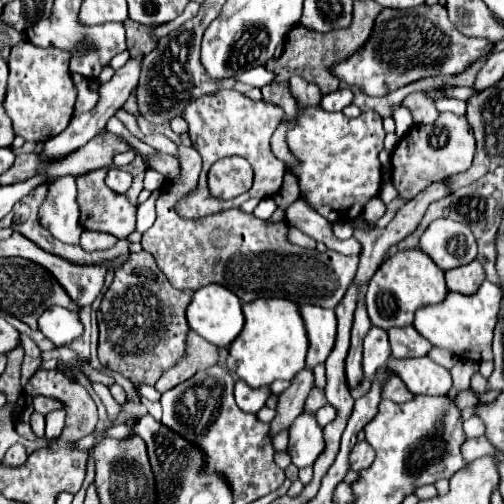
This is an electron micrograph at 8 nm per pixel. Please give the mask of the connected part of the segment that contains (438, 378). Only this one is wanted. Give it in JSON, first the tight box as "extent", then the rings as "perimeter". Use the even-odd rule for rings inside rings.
{"extent":[387,358,451,396],"perimeter":[[[389,358],[387,362],[389,372],[399,376],[409,392],[413,394],[431,394],[431,396],[445,396],[451,392],[451,374],[437,366],[431,358]]]}

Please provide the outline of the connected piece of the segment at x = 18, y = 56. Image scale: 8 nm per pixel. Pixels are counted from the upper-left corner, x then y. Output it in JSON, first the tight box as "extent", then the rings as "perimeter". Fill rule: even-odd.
{"extent":[5,40,77,142],"perimeter":[[[21,40],[21,44],[11,48],[11,56],[7,60],[9,64],[9,84],[7,84],[7,96],[5,96],[5,112],[13,120],[13,128],[17,136],[23,136],[27,142],[45,142],[59,132],[63,132],[73,116],[73,106],[77,98],[77,88],[71,80],[69,72],[69,60],[71,52],[61,48],[39,48],[29,44],[27,40]]]}

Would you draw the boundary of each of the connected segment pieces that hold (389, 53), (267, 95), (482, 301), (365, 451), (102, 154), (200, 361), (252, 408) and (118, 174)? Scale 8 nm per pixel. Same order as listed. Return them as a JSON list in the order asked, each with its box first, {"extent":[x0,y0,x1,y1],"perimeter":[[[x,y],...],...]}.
[{"extent":[333,4,493,96],"perimeter":[[[441,4],[415,6],[407,10],[381,10],[375,20],[373,36],[355,56],[343,60],[333,70],[347,86],[359,86],[369,96],[383,96],[425,76],[455,76],[465,72],[493,48],[487,40],[467,38],[447,18]]]},{"extent":[261,82,385,224],"perimeter":[[[289,82],[267,84],[261,94],[263,102],[275,104],[285,112],[283,122],[293,122],[285,140],[297,158],[297,166],[287,166],[287,170],[299,182],[301,200],[331,224],[359,218],[365,204],[379,196],[381,190],[381,162],[377,158],[385,138],[381,116],[369,110],[359,118],[347,118],[343,112],[327,112],[321,106],[301,108],[289,90]]]},{"extent":[413,280,503,362],"perimeter":[[[485,280],[481,288],[471,296],[449,292],[443,302],[419,308],[415,312],[413,328],[417,328],[417,332],[425,336],[433,346],[451,350],[459,358],[467,358],[473,362],[491,360],[493,358],[491,340],[497,324],[497,314],[501,310],[501,298],[503,298],[501,288],[491,284],[489,280]]]},{"extent":[351,440,375,472],"perimeter":[[[361,440],[361,442],[357,442],[357,444],[355,444],[355,448],[353,448],[353,456],[351,456],[351,470],[361,472],[361,470],[369,468],[369,466],[373,464],[373,460],[375,460],[375,452],[373,452],[371,444],[369,444],[369,442],[365,442],[365,440]]]},{"extent":[49,132,133,176],"perimeter":[[[103,132],[95,136],[85,148],[73,152],[73,156],[65,156],[65,160],[57,160],[53,168],[49,168],[49,176],[65,176],[73,174],[79,176],[81,172],[91,172],[93,168],[107,168],[113,164],[113,156],[117,152],[133,150],[131,144],[127,144],[121,136],[113,132]]]},{"extent":[155,330,219,392],"perimeter":[[[189,330],[187,340],[185,340],[185,356],[175,366],[167,368],[161,374],[161,378],[157,380],[155,388],[159,392],[167,392],[169,388],[189,380],[189,376],[193,376],[193,372],[213,366],[217,362],[217,358],[219,358],[217,346],[209,344],[207,340],[197,336],[193,330]]]},{"extent":[235,380,271,414],"perimeter":[[[237,380],[237,384],[235,384],[235,400],[237,400],[237,406],[243,412],[257,414],[265,406],[269,396],[271,396],[269,386],[265,386],[265,388],[249,388],[243,380]]]},{"extent":[105,166,133,194],"perimeter":[[[111,166],[111,168],[107,170],[105,184],[107,184],[113,192],[117,192],[117,194],[125,194],[125,192],[129,190],[129,186],[131,186],[131,180],[133,180],[133,176],[131,176],[127,170],[117,168],[117,166]]]}]

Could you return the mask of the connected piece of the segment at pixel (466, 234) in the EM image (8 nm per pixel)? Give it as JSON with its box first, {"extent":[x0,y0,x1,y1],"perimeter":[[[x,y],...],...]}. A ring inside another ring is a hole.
{"extent":[421,218,477,270],"perimeter":[[[439,218],[421,236],[421,250],[435,260],[441,270],[469,264],[477,256],[477,242],[467,224]]]}

